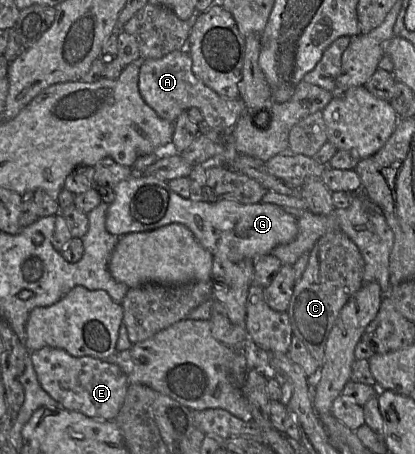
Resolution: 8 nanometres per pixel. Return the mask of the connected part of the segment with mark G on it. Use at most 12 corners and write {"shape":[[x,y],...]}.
{"shape":[[142,173],[119,182],[119,237],[179,223],[239,262],[293,241],[279,205],[186,199]]}

